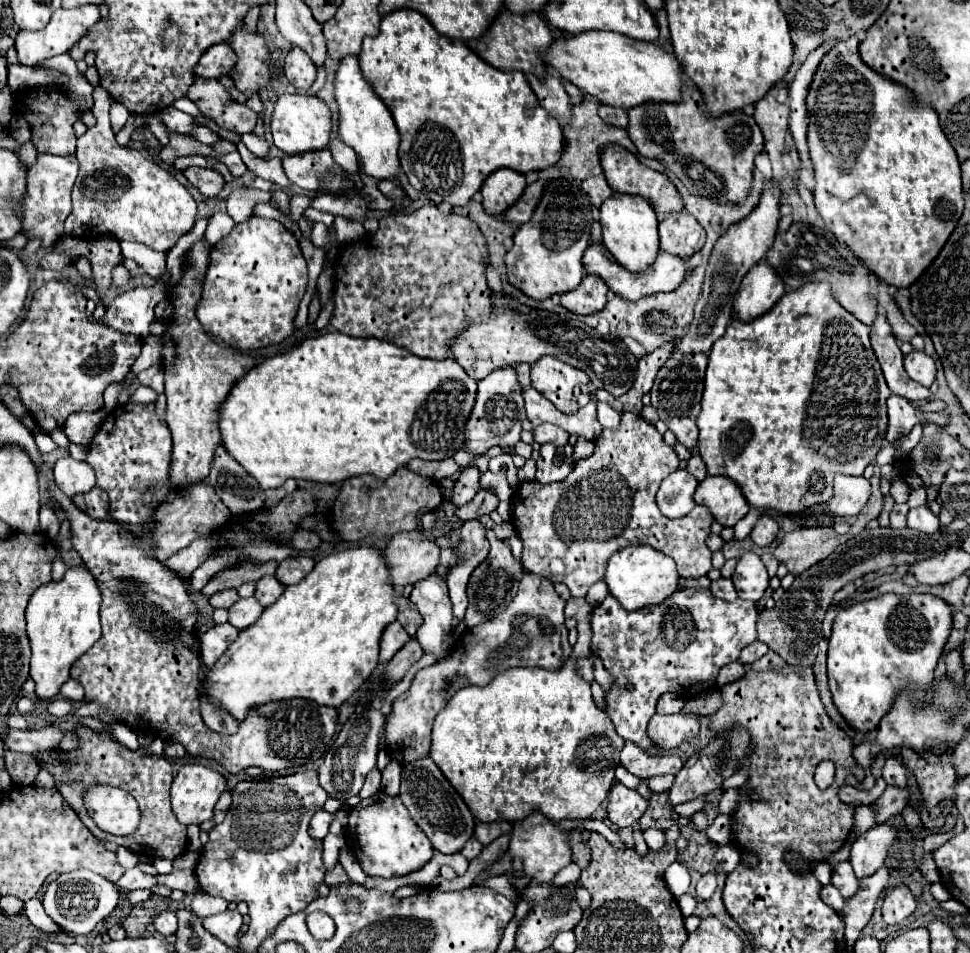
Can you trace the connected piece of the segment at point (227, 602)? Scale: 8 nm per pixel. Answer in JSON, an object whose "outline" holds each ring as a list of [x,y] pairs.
{"outline":[[[229,589],[229,591],[221,591],[221,593],[213,595],[213,597],[209,599],[209,603],[211,603],[213,609],[229,609],[237,599],[239,599],[237,591]]]}

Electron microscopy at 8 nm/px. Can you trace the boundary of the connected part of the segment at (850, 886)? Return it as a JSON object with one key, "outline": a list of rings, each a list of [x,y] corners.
{"outline":[[[843,861],[839,863],[833,871],[831,871],[831,883],[841,891],[843,897],[851,897],[855,895],[857,887],[859,887],[859,881],[853,873],[853,867],[849,861]]]}

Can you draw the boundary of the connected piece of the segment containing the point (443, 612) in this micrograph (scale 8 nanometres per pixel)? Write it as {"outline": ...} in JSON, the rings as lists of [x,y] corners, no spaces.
{"outline":[[[429,575],[427,579],[421,579],[413,585],[413,591],[409,597],[417,605],[417,609],[421,611],[421,615],[425,619],[417,631],[417,639],[423,645],[425,653],[435,653],[437,659],[447,657],[449,647],[445,645],[445,637],[453,629],[453,611],[451,611],[451,601],[449,601],[449,593],[447,593],[447,583],[439,575]]]}

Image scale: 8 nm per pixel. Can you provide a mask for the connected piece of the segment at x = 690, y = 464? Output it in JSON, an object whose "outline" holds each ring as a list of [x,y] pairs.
{"outline":[[[693,455],[689,461],[687,461],[687,467],[685,467],[697,481],[703,481],[705,477],[707,477],[707,473],[705,473],[705,463],[703,463],[703,459],[699,457],[699,455]]]}

